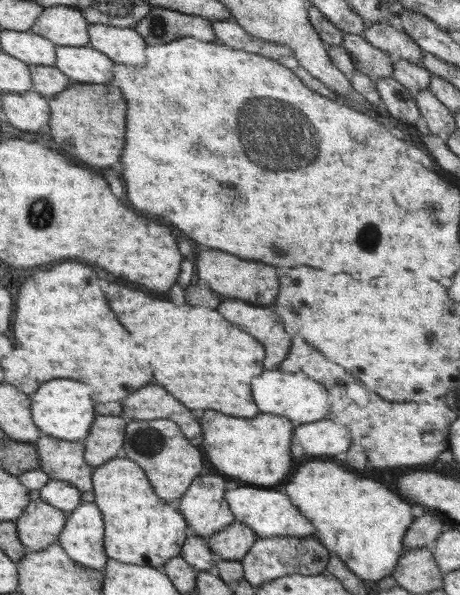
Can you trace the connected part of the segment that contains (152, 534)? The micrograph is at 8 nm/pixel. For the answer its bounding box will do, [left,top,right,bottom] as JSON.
[92,455,191,569]

